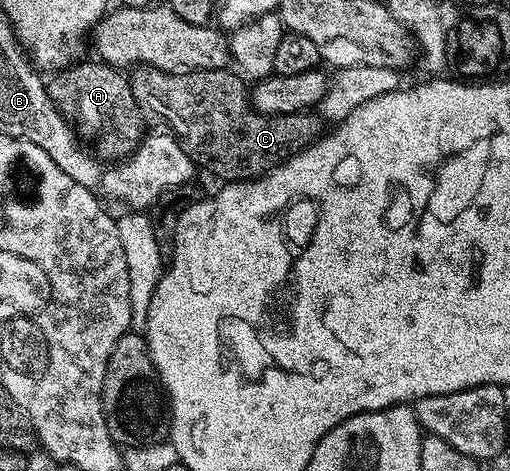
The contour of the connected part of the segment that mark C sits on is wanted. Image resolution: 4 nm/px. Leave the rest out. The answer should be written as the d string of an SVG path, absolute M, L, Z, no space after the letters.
M138 65L128 75L131 92L141 105L142 111L158 114L166 122L168 133L176 138L177 143L187 152L194 167L210 170L222 183L244 182L260 178L270 170L281 165L287 158L316 142L322 133L323 122L316 113L304 114L259 114L253 108L250 91L240 73L229 70L187 70L168 74L154 66Z

